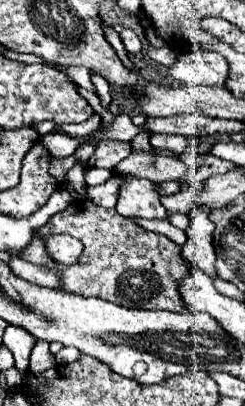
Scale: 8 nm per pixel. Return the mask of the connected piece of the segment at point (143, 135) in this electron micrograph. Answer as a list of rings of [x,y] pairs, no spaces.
[[[140,132],[132,142],[130,142],[132,150],[136,152],[154,152],[150,146],[150,134],[148,132]]]

